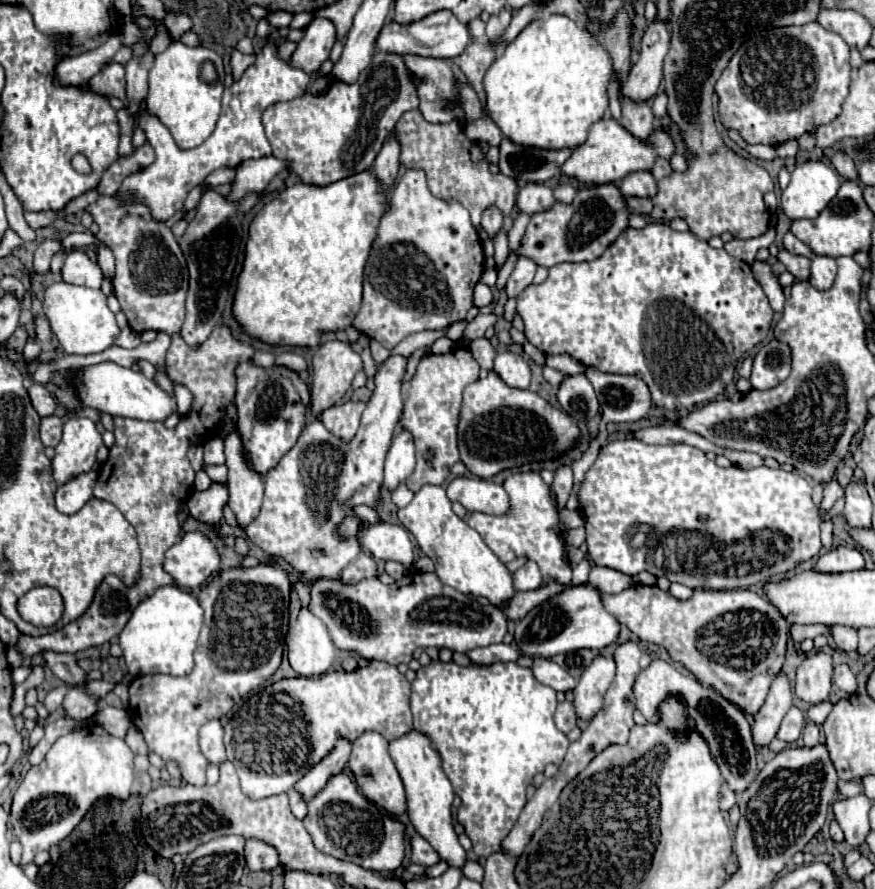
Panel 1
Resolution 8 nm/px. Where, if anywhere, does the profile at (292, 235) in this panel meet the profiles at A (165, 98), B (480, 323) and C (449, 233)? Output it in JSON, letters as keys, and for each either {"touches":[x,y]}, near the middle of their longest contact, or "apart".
{"A":"apart","B":"apart","C":{"touches":[368,257]}}

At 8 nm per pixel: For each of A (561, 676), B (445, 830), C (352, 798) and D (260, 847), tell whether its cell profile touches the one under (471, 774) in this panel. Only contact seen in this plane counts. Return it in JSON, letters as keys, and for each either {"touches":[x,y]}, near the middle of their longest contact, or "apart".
{"A":{"touches":[543,683]},"B":{"touches":[440,757]},"C":"apart","D":"apart"}

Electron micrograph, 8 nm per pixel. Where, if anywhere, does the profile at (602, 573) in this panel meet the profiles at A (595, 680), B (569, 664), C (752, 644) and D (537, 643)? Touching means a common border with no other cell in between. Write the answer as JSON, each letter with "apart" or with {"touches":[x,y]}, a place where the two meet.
{"A":"apart","B":"apart","C":{"touches":[620,592]},"D":{"touches":[595,586]}}

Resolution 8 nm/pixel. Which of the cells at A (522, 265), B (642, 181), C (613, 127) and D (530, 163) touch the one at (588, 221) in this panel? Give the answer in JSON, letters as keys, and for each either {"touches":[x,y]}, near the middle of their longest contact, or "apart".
{"A":{"touches":[529,258]},"B":{"touches":[620,190]},"C":{"touches":[598,184]},"D":"apart"}

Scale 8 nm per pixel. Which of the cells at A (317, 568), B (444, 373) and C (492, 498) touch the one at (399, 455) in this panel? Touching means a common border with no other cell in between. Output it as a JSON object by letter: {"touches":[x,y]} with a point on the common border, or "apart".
{"A":{"touches":[385,459]},"B":{"touches":[415,450]},"C":"apart"}

